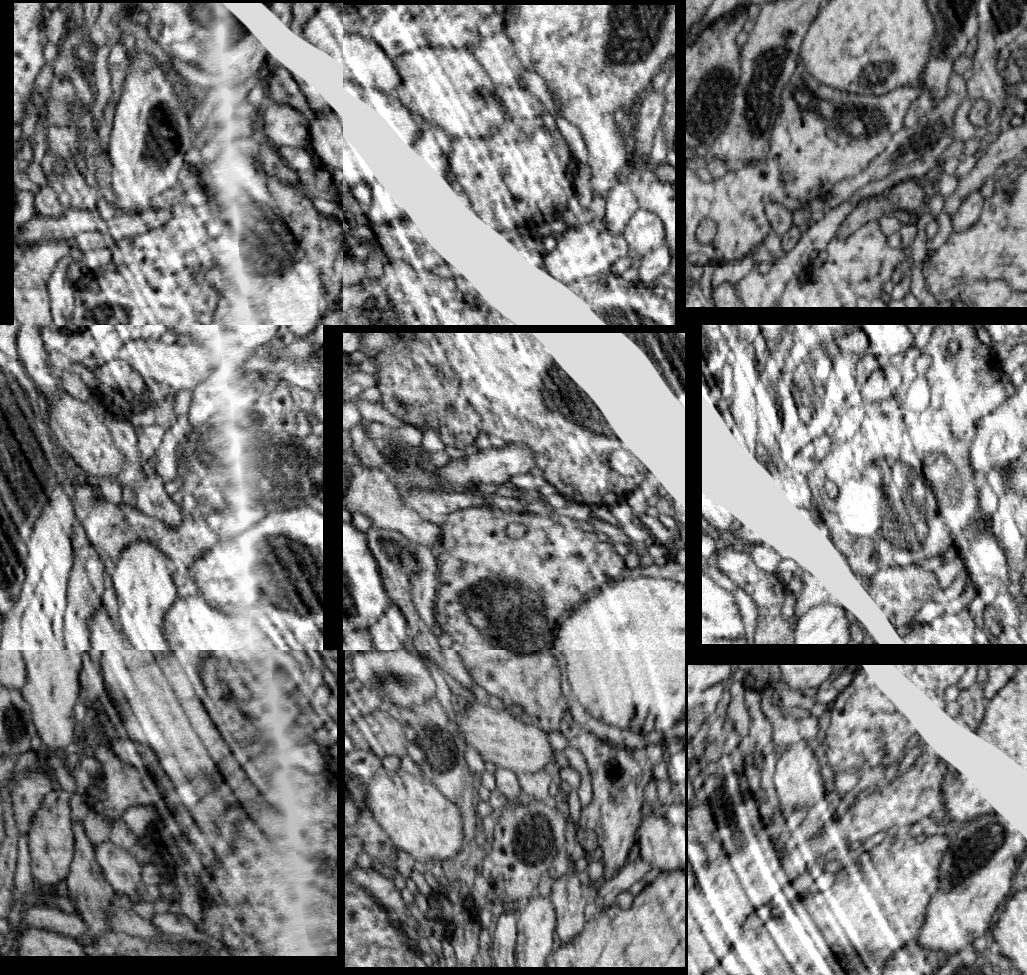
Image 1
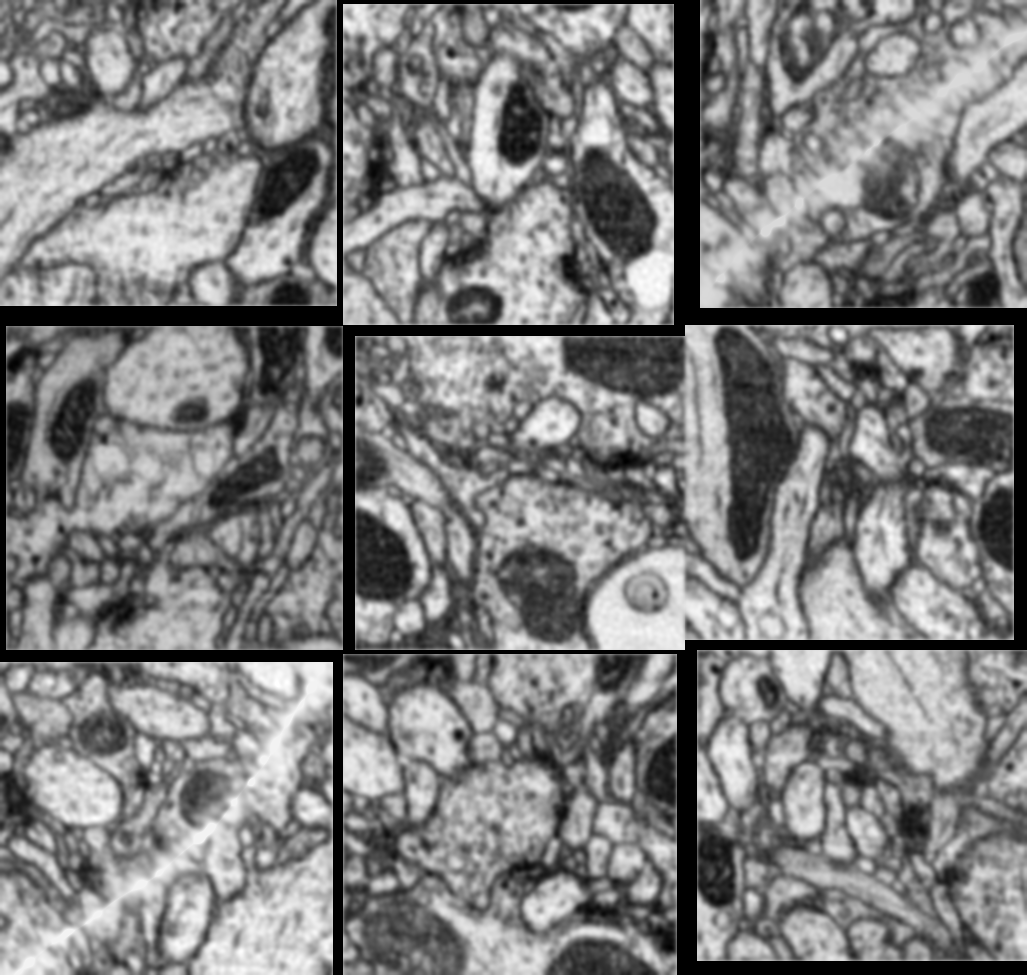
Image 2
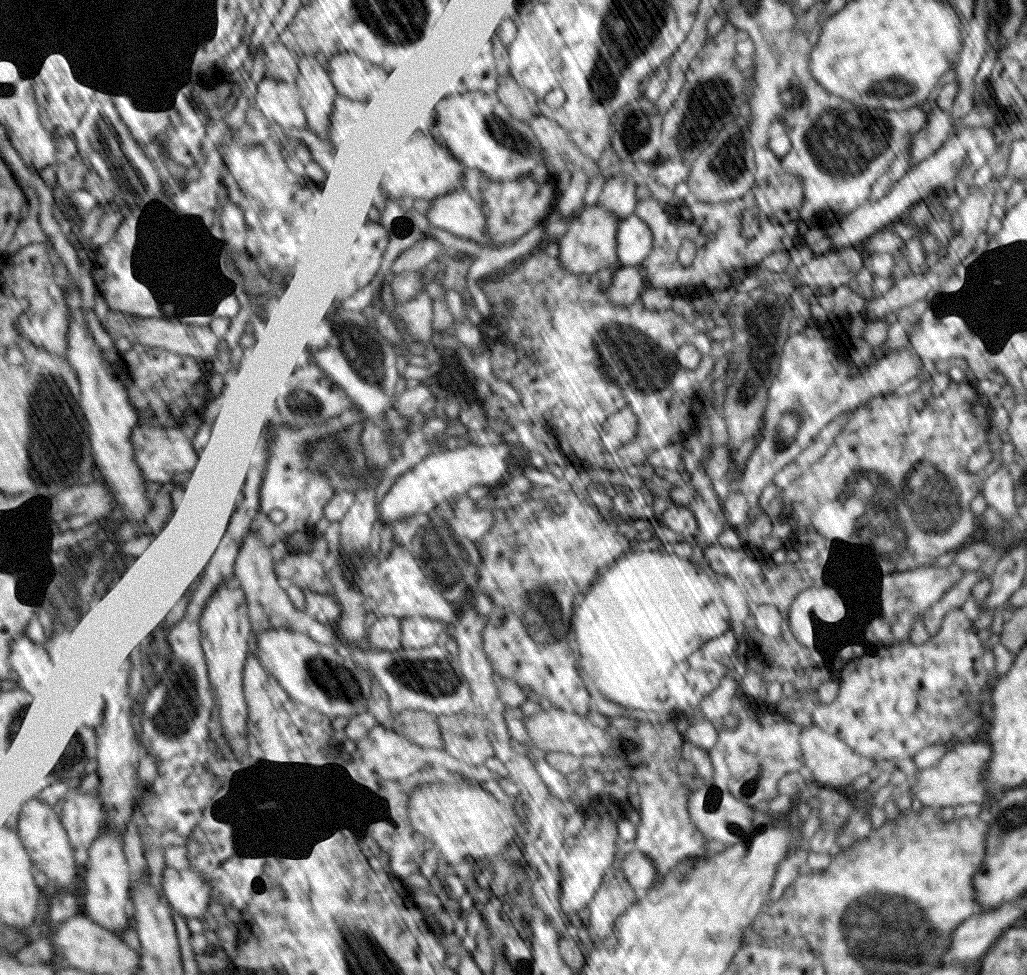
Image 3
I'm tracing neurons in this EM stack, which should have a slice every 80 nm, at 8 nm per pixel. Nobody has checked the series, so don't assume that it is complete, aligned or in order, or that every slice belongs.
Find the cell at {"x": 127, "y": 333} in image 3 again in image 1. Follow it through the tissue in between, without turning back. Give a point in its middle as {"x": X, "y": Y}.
{"x": 183, "y": 366}

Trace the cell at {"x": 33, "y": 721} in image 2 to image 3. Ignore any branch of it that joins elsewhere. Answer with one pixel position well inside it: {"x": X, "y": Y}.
{"x": 420, "y": 727}

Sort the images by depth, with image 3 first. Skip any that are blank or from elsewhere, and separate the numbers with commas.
3, 1, 2

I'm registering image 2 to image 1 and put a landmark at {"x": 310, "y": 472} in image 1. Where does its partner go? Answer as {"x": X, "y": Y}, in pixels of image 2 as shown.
{"x": 384, "y": 461}

